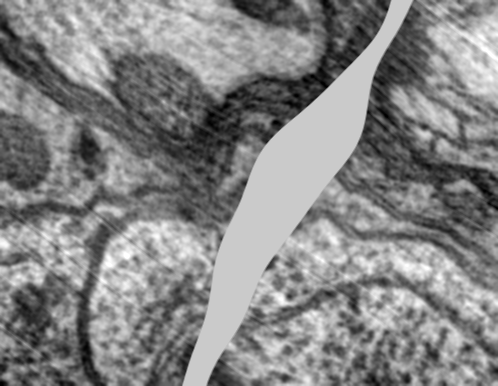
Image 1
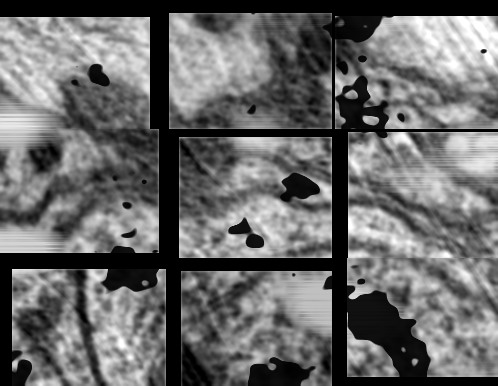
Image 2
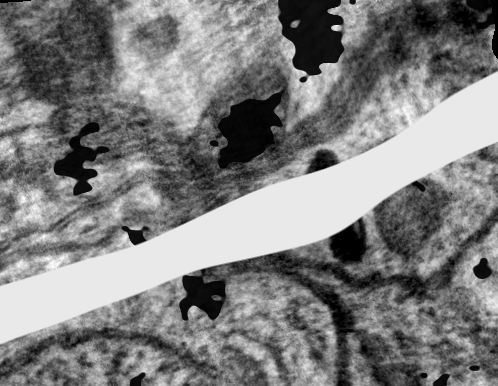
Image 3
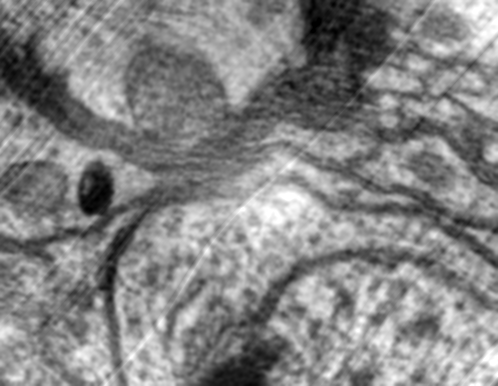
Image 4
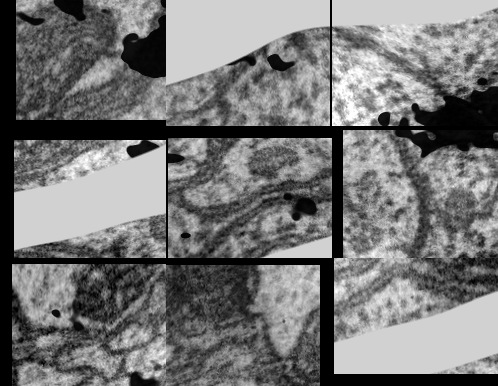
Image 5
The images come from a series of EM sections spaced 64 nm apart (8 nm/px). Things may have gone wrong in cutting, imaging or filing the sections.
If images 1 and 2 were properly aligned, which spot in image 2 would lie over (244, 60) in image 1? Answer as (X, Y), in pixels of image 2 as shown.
(211, 80)

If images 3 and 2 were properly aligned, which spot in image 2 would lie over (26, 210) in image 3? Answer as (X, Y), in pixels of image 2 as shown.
(368, 159)

